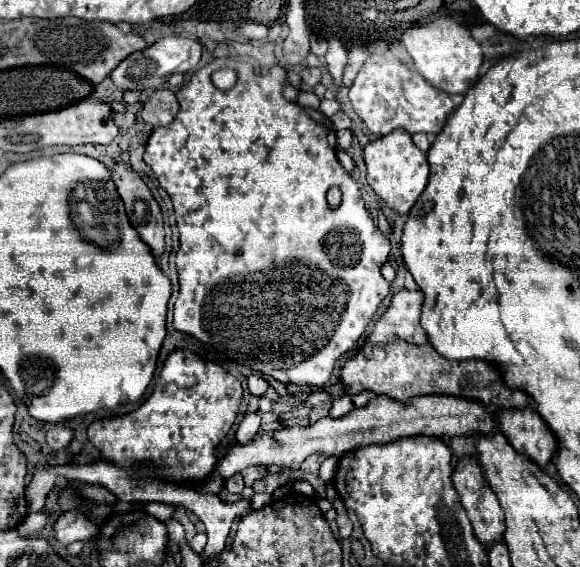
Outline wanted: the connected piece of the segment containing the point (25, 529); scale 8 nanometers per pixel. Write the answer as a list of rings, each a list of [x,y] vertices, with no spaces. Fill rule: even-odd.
[[[46,510],[36,512],[36,514],[28,514],[26,522],[18,528],[18,534],[20,534],[20,536],[32,536],[34,532],[42,530],[44,524],[46,524]]]

